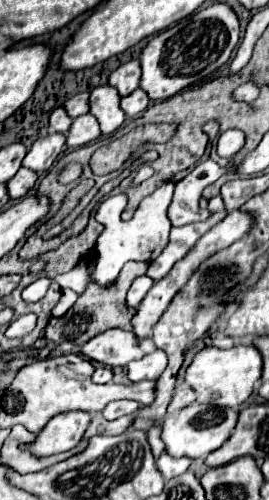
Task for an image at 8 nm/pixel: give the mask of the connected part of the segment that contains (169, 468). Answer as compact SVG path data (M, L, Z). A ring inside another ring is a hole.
M164 451L164 453L160 455L160 459L156 461L156 467L158 467L158 471L162 473L162 477L164 477L166 481L170 481L172 477L178 477L178 475L182 475L184 471L188 471L190 459L186 459L186 457L174 459L174 457L170 457L170 455Z

